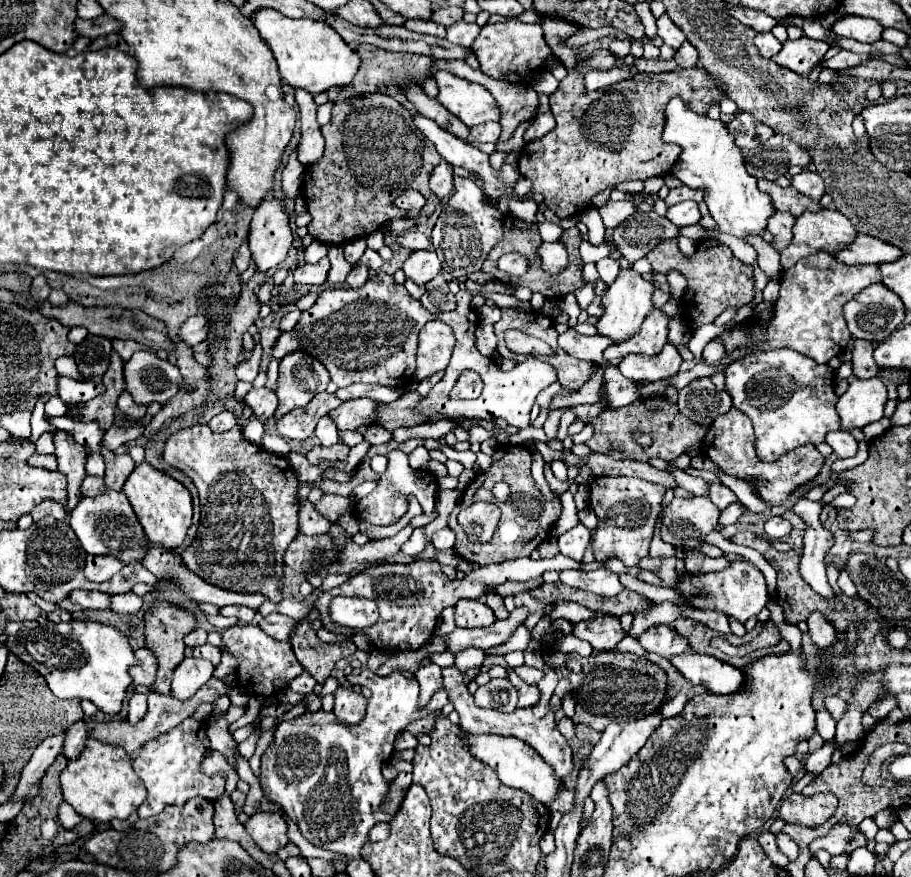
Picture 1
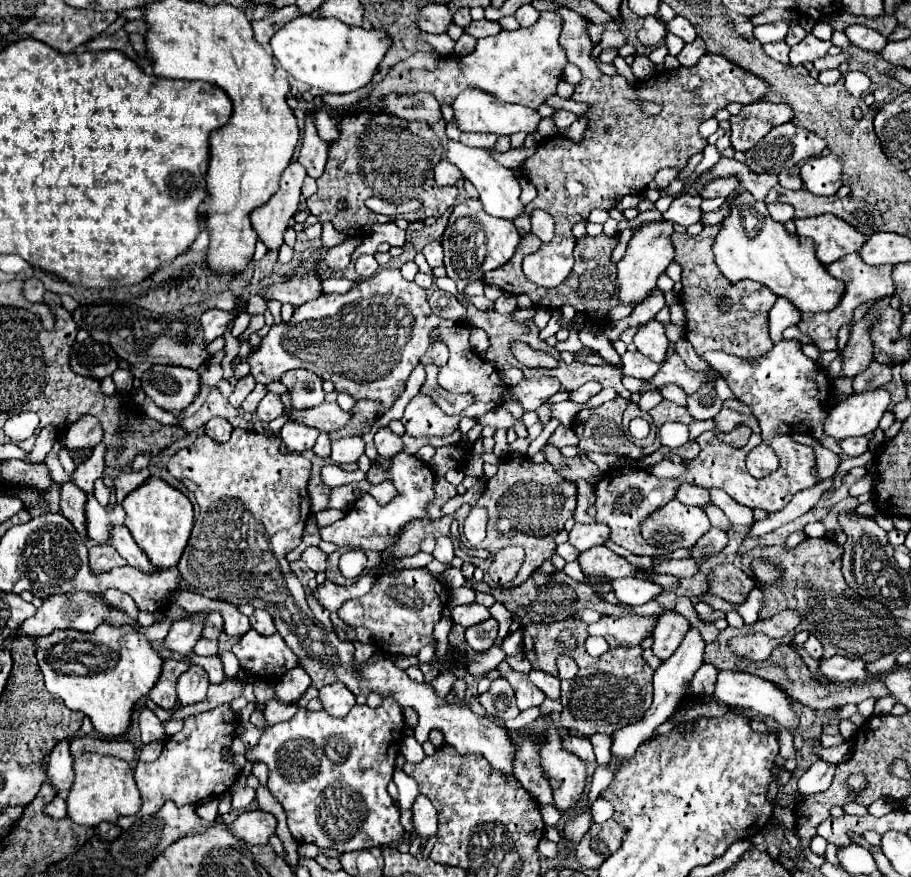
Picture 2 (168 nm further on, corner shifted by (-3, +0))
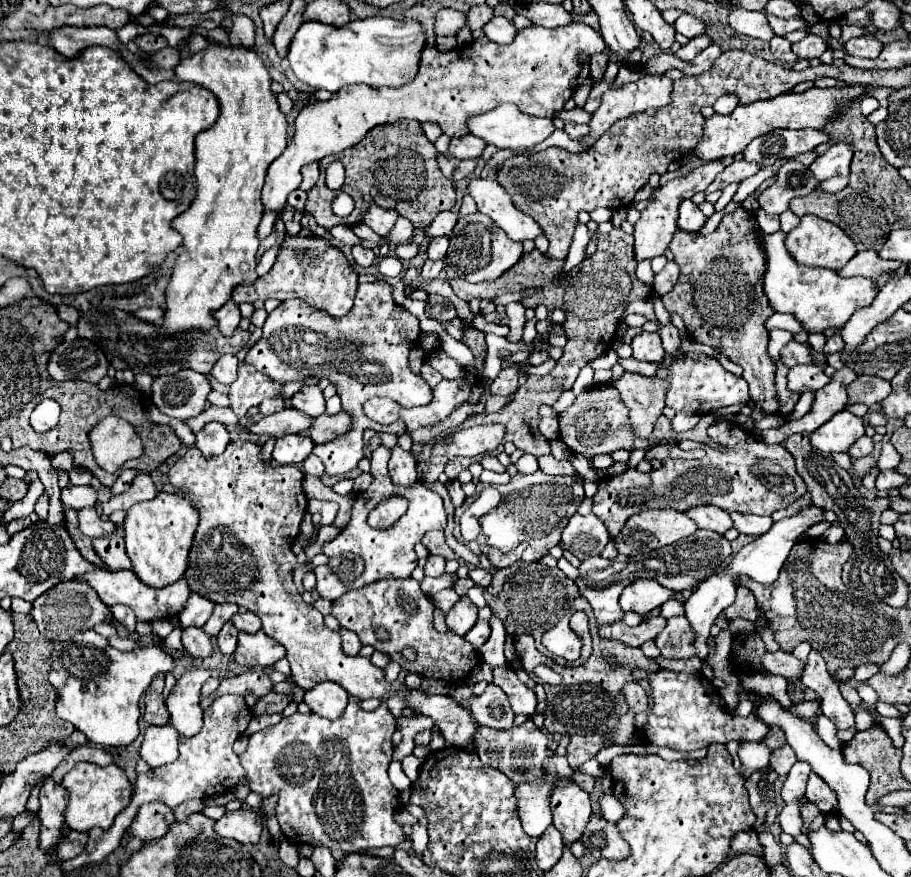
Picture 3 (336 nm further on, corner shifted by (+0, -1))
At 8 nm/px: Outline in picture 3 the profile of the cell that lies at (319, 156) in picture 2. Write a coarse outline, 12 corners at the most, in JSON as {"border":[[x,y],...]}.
{"border":[[316,161],[302,167],[300,189],[308,189],[318,181]]}

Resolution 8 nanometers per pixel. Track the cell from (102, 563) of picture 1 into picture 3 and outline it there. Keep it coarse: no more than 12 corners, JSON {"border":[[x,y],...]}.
{"border":[[122,529],[92,539],[96,555],[110,571],[130,569]]}

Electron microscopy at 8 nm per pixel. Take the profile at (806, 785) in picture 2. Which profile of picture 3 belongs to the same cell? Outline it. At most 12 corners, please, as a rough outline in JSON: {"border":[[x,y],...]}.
{"border":[[810,773],[806,797],[822,813],[836,811],[836,797],[826,781]]}

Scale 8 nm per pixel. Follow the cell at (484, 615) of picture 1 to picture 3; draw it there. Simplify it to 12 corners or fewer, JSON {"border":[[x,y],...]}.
{"border":[[462,597],[446,615],[448,629],[466,635],[478,607]]}

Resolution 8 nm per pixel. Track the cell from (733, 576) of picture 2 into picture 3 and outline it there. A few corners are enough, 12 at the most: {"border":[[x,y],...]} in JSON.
{"border":[[738,585],[734,605],[724,609],[728,619],[758,619],[756,597]]}

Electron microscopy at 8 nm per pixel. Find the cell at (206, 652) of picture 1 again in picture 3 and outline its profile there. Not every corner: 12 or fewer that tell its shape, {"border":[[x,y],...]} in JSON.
{"border":[[198,627],[182,631],[182,645],[192,657],[210,657],[212,637]]}

